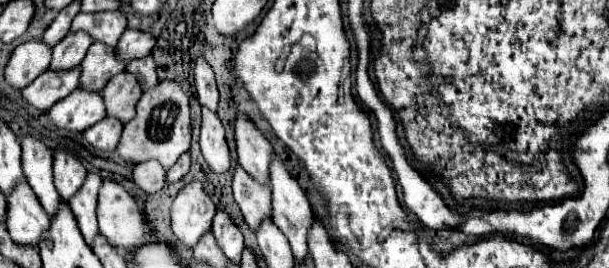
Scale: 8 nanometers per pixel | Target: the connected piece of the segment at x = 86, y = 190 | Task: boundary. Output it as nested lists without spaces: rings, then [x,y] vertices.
[[[88,171],[86,183],[78,189],[78,195],[74,195],[74,199],[68,201],[88,245],[92,245],[94,235],[98,233],[96,203],[98,203],[98,189],[100,189],[100,185],[102,185],[102,177],[92,173],[92,171]]]

